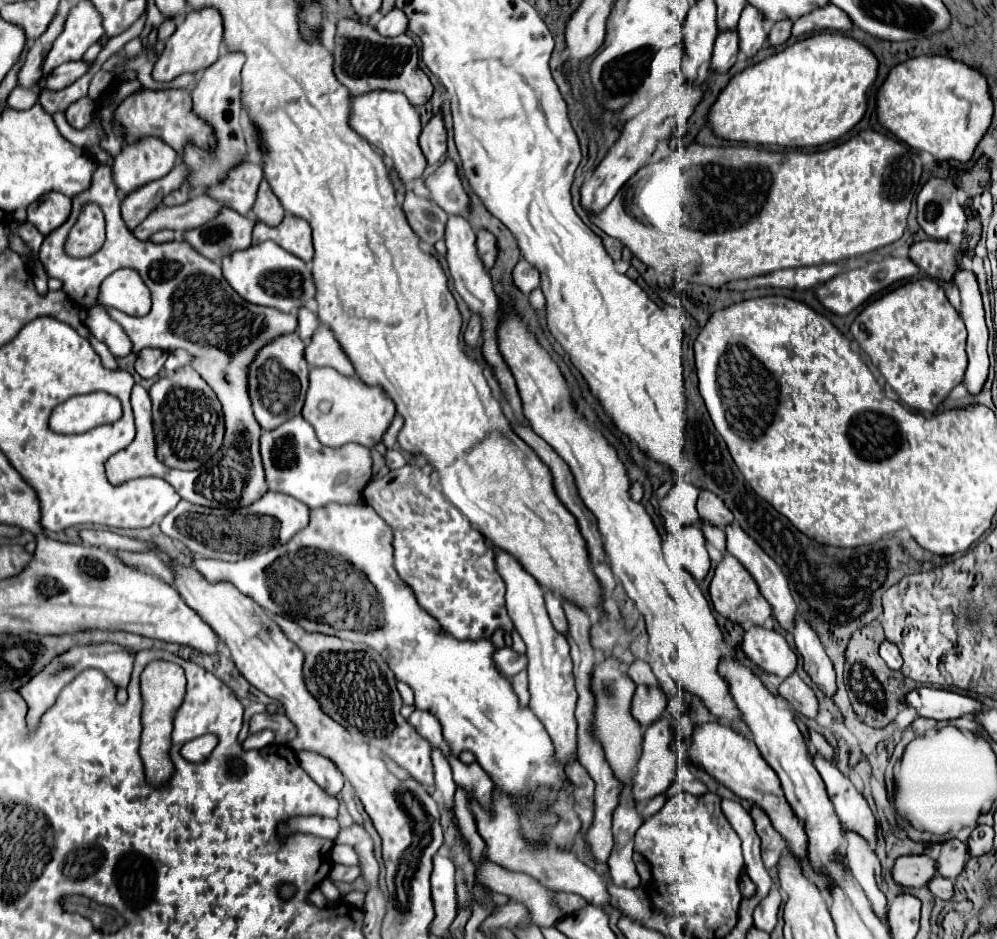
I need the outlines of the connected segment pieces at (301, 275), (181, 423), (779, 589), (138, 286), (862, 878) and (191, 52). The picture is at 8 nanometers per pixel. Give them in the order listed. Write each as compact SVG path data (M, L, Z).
M263 242L225 256L223 276L243 300L259 306L271 306L281 312L295 312L301 306L307 306L315 296L309 266L275 242Z
M183 368L171 376L159 378L149 396L153 400L153 430L157 458L167 468L195 470L195 460L207 462L223 444L225 422L217 394L193 368Z
M733 522L733 524L725 526L725 534L727 534L727 552L733 554L749 570L749 574L755 578L759 590L763 592L763 596L767 598L767 602L773 606L773 614L779 620L779 624L785 630L791 632L793 630L793 620L795 620L795 602L791 598L787 578L781 572L781 568L777 566L777 562L771 556L767 556L767 552L763 552L763 548L751 536L747 536L747 532L743 532L743 528L739 524Z
M117 270L101 284L99 306L87 310L87 322L91 322L95 330L103 318L103 306L129 306L127 310L131 314L139 312L137 316L145 316L151 310L151 292L135 270Z
M847 832L847 862L865 896L871 900L873 912L877 914L877 918L887 922L887 898L883 892L879 858L875 856L873 848L865 844L865 840L861 840L861 836L855 836L851 832Z
M203 8L199 12L189 12L179 24L175 34L165 42L165 50L161 52L159 60L153 66L153 80L155 82L173 82L181 74L201 74L209 68L221 54L221 40L223 40L223 24L219 12L213 8Z

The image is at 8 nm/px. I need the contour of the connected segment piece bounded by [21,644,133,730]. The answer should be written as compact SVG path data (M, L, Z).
M97 644L97 646L71 648L71 652L65 652L63 656L59 656L59 660L53 660L47 668L43 668L43 672L35 674L31 678L31 682L21 688L21 696L25 698L25 702L29 706L29 712L27 712L29 730L35 730L39 726L41 716L55 704L59 692L69 682L73 682L73 678L77 674L81 674L87 668L101 668L115 682L117 688L125 688L129 684L129 676L131 676L131 668L133 668L133 652L127 648L121 648L119 644Z

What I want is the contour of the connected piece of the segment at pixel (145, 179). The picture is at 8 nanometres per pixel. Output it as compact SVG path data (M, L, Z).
M141 138L123 146L111 164L119 196L125 198L137 188L167 176L175 166L175 160L177 152L159 138Z

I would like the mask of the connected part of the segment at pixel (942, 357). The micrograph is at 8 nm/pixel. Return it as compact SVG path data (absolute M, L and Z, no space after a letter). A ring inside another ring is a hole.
M931 278L907 282L869 302L851 324L851 334L899 398L919 412L935 412L965 376L965 324Z

